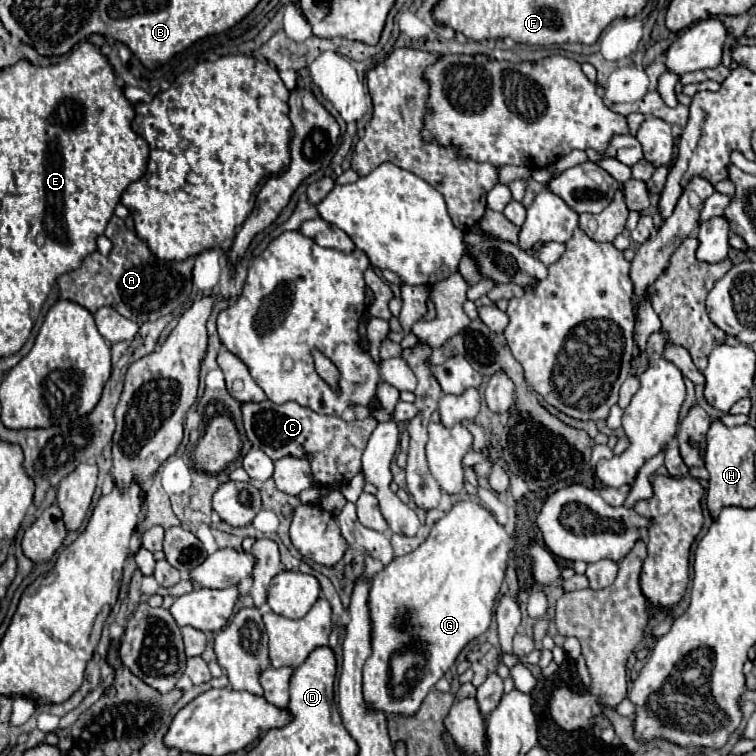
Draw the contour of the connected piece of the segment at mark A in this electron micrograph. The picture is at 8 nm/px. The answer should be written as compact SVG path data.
M112 216L106 232L104 232L114 248L108 256L102 256L100 252L92 252L86 256L80 268L62 274L58 278L58 288L60 288L60 298L72 300L90 312L96 312L102 306L112 306L116 308L122 316L144 324L144 322L154 322L178 308L192 292L192 266L194 258L186 258L182 262L168 262L168 260L158 260L150 252L144 240L136 236L134 230L126 226L126 222L118 216Z

